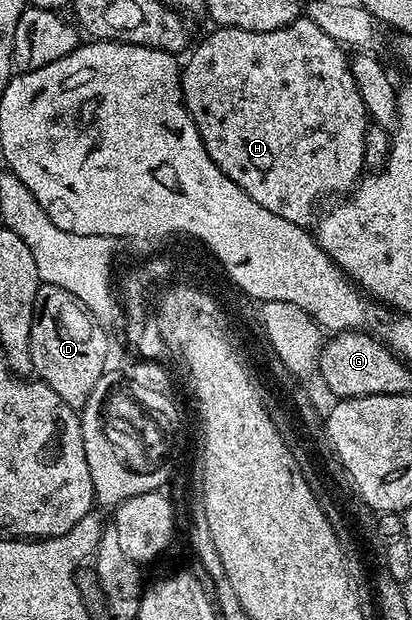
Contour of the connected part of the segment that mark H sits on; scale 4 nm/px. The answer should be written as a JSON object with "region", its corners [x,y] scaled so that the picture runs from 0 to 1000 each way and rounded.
{"region":[[[728,26],[709,39],[660,52],[602,52],[592,45],[570,42],[519,45],[512,50],[512,55],[471,82],[466,82],[468,79],[459,82],[461,95],[447,100],[437,113],[442,160],[485,213],[485,226],[495,232],[505,252],[515,252],[524,271],[534,271],[534,277],[544,277],[544,284],[553,284],[583,305],[602,310],[602,316],[612,316],[612,323],[621,323],[621,329],[631,329],[631,335],[650,335],[650,342],[670,342],[670,348],[721,365],[750,366],[765,350],[762,331],[789,313],[820,313],[811,316],[847,313],[881,285],[888,266],[883,219],[893,202],[893,185],[883,161],[874,155],[874,142],[864,142],[864,129],[850,115],[842,82],[830,69],[806,65],[806,58],[796,58],[796,52],[767,45],[767,39],[757,39],[757,32],[740,26]]]}

